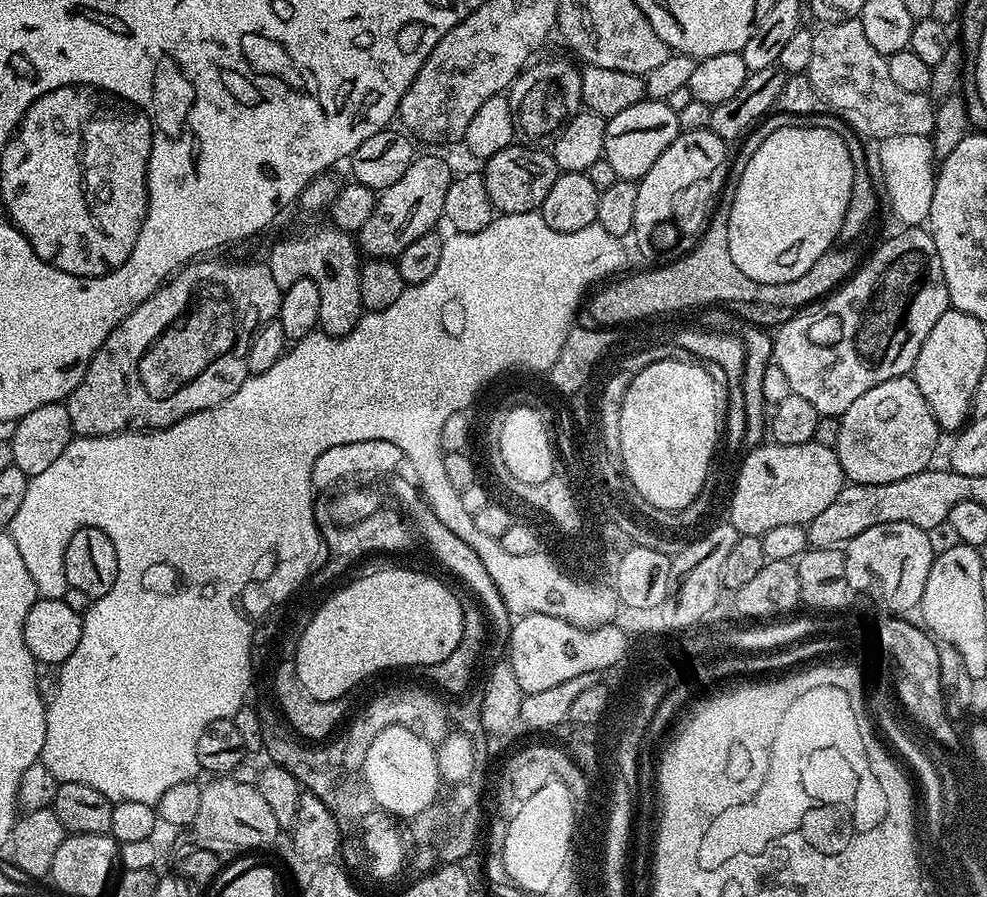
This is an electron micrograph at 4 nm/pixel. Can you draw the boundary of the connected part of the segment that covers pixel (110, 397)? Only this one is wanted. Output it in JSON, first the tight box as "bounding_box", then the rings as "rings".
{"bounding_box":[66,258,282,436],"rings":[[[200,258],[184,265],[171,279],[161,284],[153,296],[146,298],[142,306],[138,306],[126,318],[122,318],[122,322],[118,322],[114,330],[110,330],[106,342],[102,342],[102,346],[94,354],[82,382],[78,382],[78,386],[69,394],[66,401],[72,431],[76,436],[113,436],[119,432],[146,432],[157,428],[169,428],[174,426],[174,422],[190,414],[226,402],[240,389],[242,382],[248,379],[247,352],[250,350],[250,342],[261,324],[268,324],[279,317],[282,289],[278,282],[274,282],[274,274],[270,274],[267,263],[227,264],[224,260],[212,259],[216,258]]]}

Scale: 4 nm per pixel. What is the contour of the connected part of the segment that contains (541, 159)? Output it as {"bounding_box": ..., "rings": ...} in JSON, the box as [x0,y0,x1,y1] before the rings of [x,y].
{"bounding_box":[482,142,558,216],"rings":[[[513,142],[506,150],[498,150],[498,154],[494,154],[482,164],[486,194],[490,194],[493,209],[506,216],[539,210],[544,204],[546,194],[550,194],[550,186],[554,186],[558,175],[551,151],[544,149],[543,152],[540,146],[520,143],[524,142]]]}

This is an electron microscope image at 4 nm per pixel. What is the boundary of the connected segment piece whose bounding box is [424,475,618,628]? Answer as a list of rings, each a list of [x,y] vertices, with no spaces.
[[[439,475],[430,479],[427,488],[424,488],[424,496],[438,522],[442,522],[442,526],[446,526],[453,534],[458,534],[458,538],[462,538],[462,542],[466,542],[466,546],[470,546],[470,550],[482,558],[482,566],[486,566],[490,578],[494,578],[494,586],[498,586],[498,594],[502,594],[502,602],[506,602],[506,610],[513,617],[546,614],[562,618],[579,628],[599,628],[615,621],[612,619],[618,609],[616,592],[572,583],[561,569],[549,564],[543,550],[530,554],[510,554],[499,539],[478,530],[474,516],[466,512],[462,506],[461,493],[450,480],[444,480]]]

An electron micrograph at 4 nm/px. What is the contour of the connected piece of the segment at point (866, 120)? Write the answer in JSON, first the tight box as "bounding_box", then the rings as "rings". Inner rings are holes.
{"bounding_box":[806,18,937,142],"rings":[[[859,18],[828,22],[815,29],[814,55],[806,75],[827,107],[868,140],[879,142],[906,134],[931,137],[935,130],[937,105],[932,96],[902,90],[891,80],[888,57],[870,46]]]}

